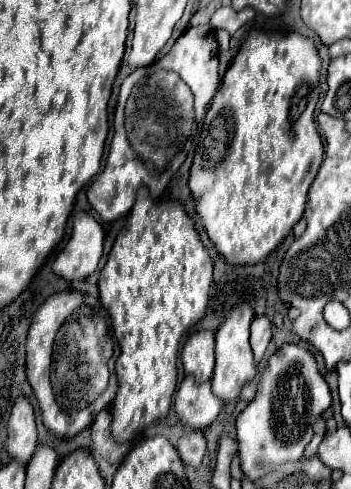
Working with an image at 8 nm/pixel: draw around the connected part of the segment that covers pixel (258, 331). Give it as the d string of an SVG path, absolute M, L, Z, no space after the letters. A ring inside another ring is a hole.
M256 316L250 326L250 344L252 344L256 362L264 356L270 344L270 338L272 338L272 322L266 316Z

